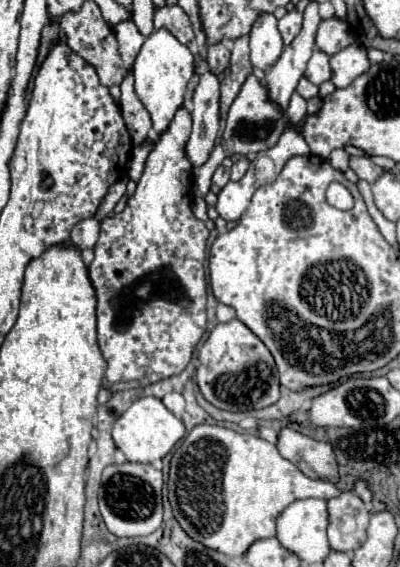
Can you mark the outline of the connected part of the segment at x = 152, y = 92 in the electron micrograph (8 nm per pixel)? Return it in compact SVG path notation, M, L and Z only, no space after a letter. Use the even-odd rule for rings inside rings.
M159 29L159 31L153 31L145 39L145 43L135 59L133 73L135 73L135 93L137 93L139 101L143 103L143 107L149 111L153 129L161 135L169 129L169 123L173 121L175 113L185 103L185 93L187 93L189 81L195 73L193 55L187 49L187 45L179 43L169 31Z

